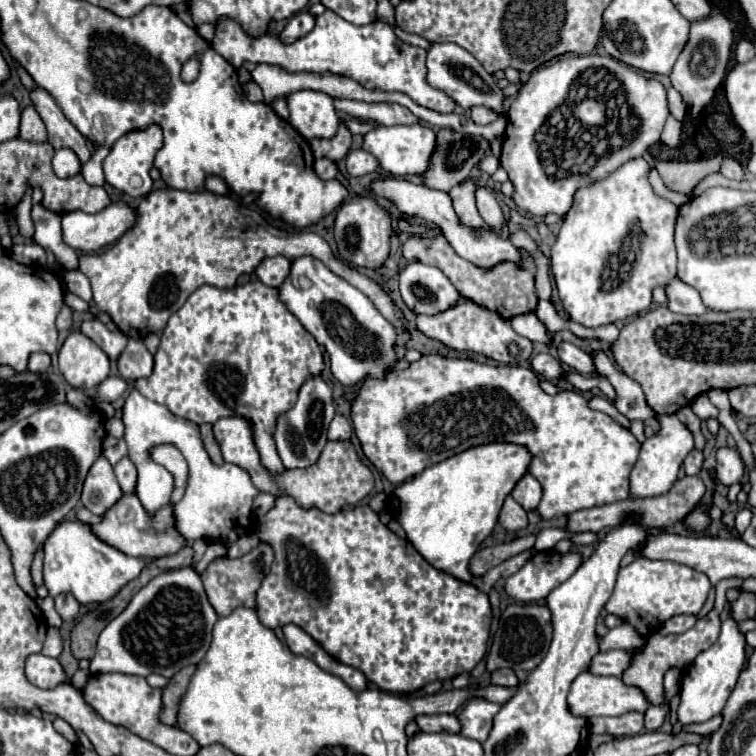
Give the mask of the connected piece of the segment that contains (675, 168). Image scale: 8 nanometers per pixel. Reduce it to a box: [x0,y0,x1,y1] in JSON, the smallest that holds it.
[655,157,723,195]

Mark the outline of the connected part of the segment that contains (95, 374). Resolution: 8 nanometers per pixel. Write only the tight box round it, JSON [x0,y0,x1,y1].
[59,331,109,389]

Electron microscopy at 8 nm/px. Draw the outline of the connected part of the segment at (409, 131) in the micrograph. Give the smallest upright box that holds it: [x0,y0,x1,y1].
[363,123,437,177]

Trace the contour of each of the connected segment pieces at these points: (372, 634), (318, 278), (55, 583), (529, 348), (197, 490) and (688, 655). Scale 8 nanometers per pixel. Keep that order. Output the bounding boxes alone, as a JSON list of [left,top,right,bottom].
[[257,493,493,695],[279,255,395,385],[43,521,147,605],[417,303,533,365],[121,389,259,545],[621,577,743,705]]

